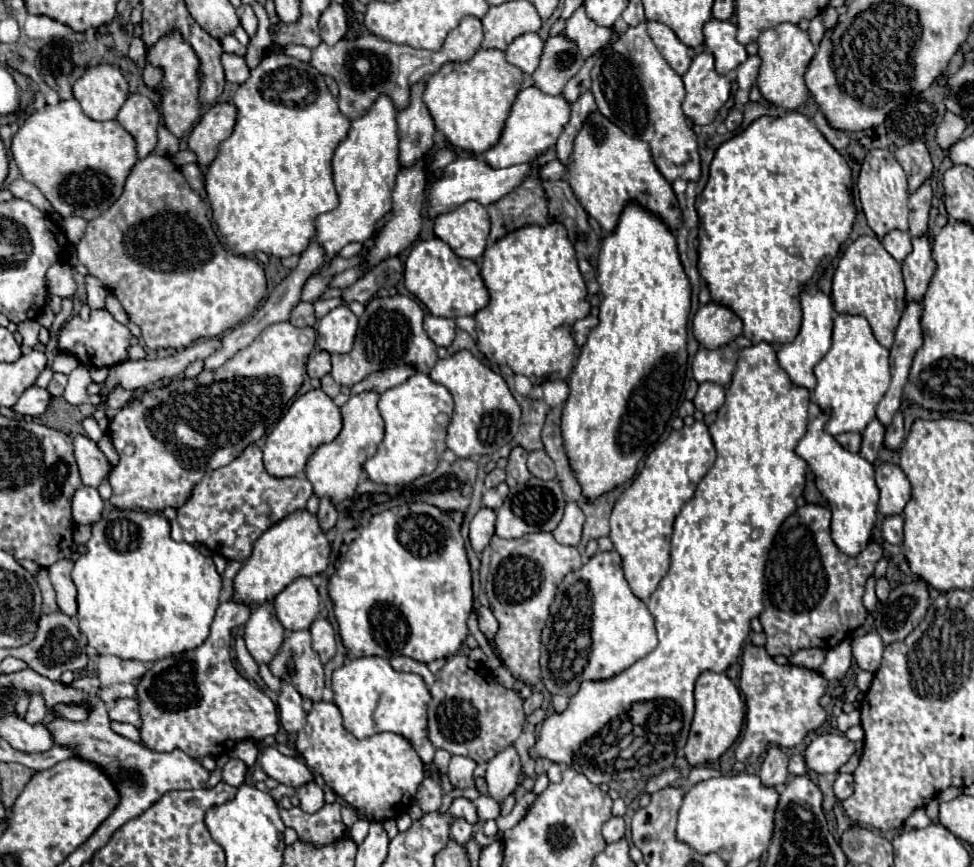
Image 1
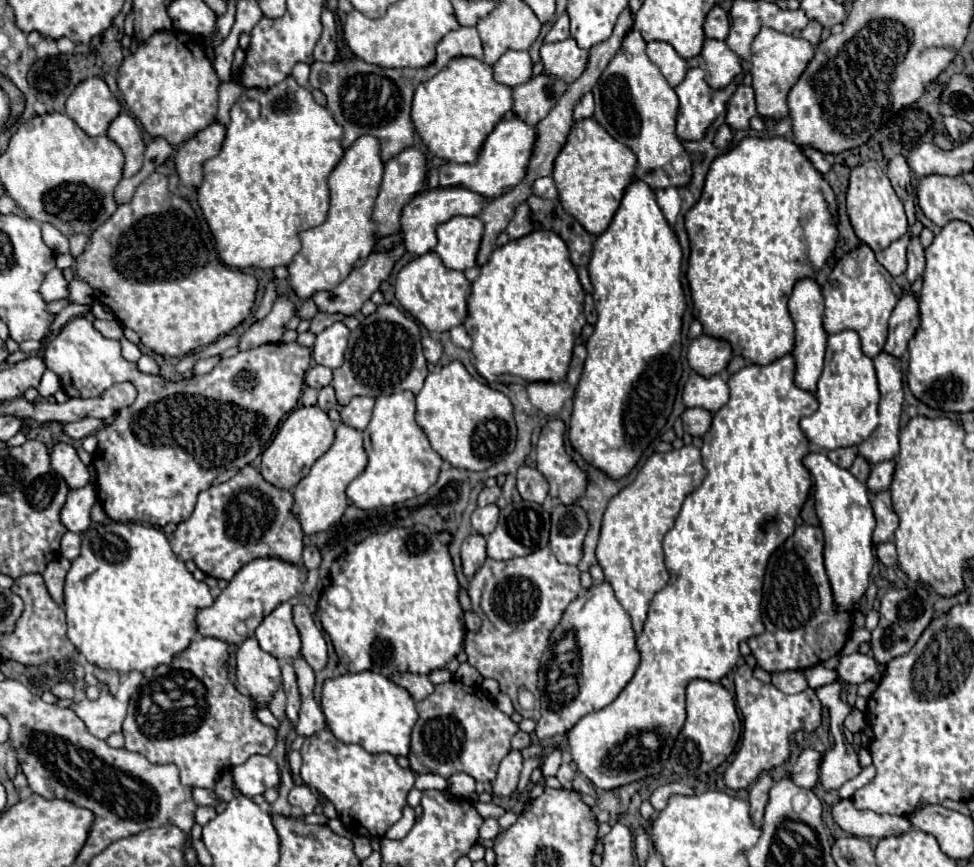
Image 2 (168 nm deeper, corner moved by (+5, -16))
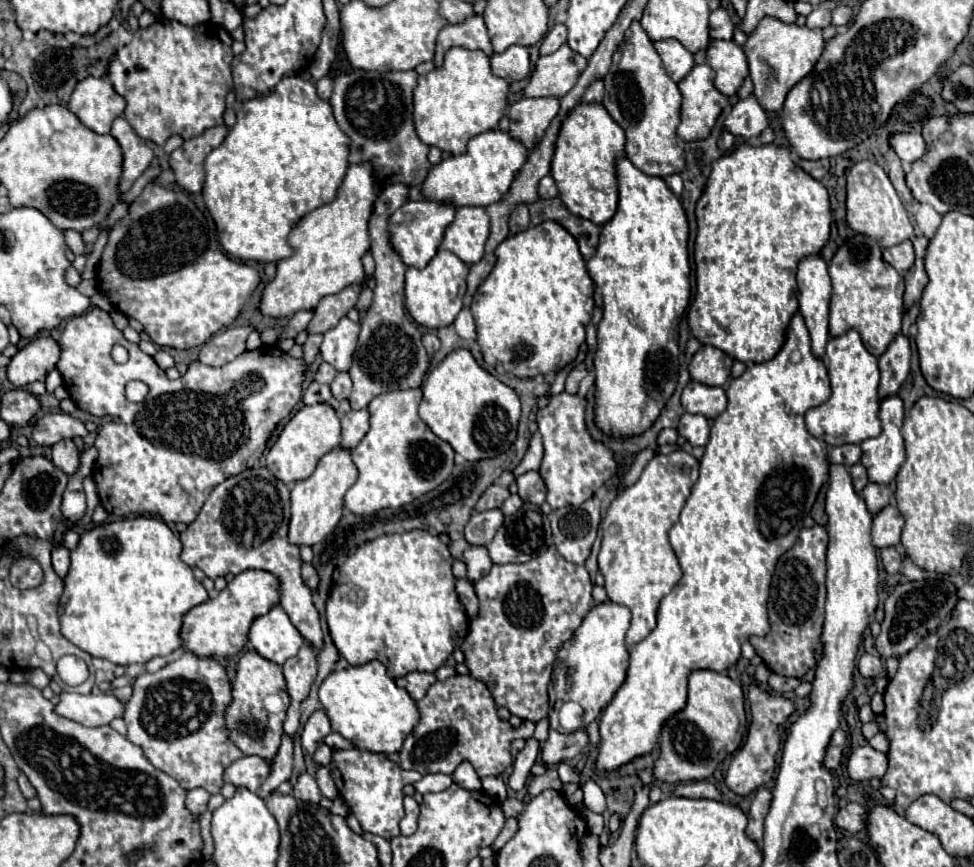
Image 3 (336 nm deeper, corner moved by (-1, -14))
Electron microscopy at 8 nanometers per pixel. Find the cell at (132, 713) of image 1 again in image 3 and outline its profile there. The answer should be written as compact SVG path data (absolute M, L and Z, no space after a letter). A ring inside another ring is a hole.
M109 692L93 694L59 694L55 712L63 718L75 720L83 726L103 726L113 718L123 716L123 704Z

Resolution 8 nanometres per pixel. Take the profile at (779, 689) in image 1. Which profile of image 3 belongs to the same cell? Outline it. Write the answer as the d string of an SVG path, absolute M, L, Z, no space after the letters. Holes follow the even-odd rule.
M755 684L749 688L749 704L751 704L751 714L753 714L753 724L751 724L751 728L747 732L745 744L737 750L735 758L729 764L727 776L725 776L725 784L729 786L729 790L733 790L739 796L747 796L753 790L757 790L759 786L763 786L769 780L773 780L775 766L777 766L777 752L781 748L779 730L777 728L795 710L793 702L789 698L765 692L759 686L755 686Z

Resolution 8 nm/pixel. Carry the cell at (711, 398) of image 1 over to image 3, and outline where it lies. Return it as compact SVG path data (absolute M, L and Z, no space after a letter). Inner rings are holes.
M683 414L677 424L677 434L683 434L691 446L705 446L709 438L709 422L699 414Z

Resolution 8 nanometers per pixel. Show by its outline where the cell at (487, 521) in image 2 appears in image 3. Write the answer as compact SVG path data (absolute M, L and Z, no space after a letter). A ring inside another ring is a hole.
M501 510L473 512L471 520L465 526L465 540L471 546L487 546L501 524L503 524Z

